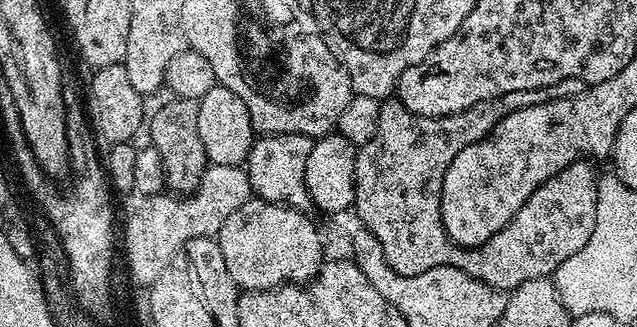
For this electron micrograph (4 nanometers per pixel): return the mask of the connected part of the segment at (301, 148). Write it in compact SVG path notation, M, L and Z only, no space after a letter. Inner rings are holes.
M262 135L255 138L244 164L251 192L266 203L280 203L283 207L309 212L312 204L306 188L306 162L313 148L314 139L308 135Z

